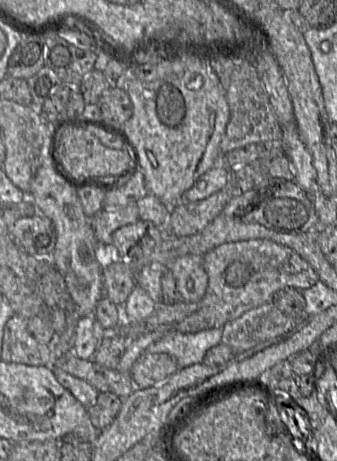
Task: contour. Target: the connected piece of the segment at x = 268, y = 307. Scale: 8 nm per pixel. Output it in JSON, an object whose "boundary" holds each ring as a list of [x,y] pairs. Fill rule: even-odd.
{"boundary":[[[263,304],[227,322],[223,326],[221,343],[239,354],[261,342],[290,334],[303,322],[287,316],[271,304]]]}

